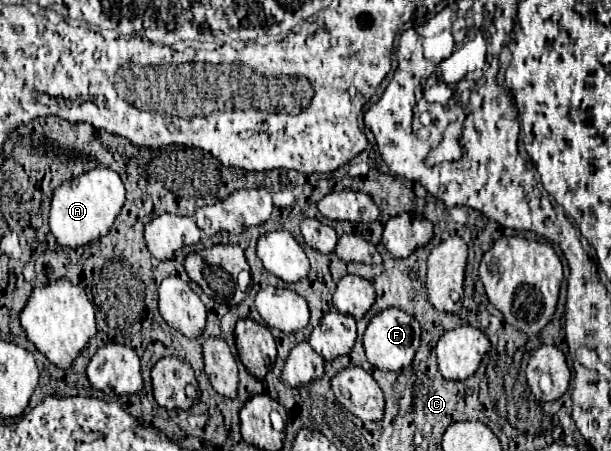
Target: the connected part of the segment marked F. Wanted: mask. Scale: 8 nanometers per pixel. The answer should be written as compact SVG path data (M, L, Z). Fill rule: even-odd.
M386 308L380 314L376 314L370 320L364 334L364 350L368 362L378 370L400 370L404 366L410 366L418 346L420 346L420 324L400 308Z

